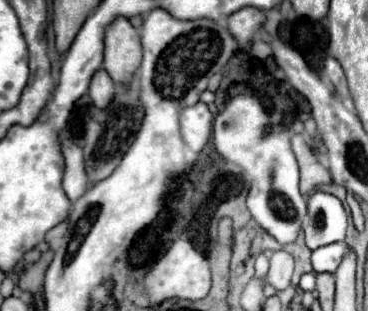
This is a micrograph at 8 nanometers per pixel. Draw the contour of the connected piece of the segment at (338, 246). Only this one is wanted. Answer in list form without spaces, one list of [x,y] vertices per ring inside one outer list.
[[[331,243],[327,247],[315,249],[311,257],[315,273],[323,273],[323,271],[333,273],[335,267],[339,267],[343,255],[345,255],[345,243]]]

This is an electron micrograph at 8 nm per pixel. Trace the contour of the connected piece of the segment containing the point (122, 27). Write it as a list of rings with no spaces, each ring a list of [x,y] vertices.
[[[117,17],[105,31],[103,69],[115,83],[127,83],[141,65],[139,31],[127,17]]]

